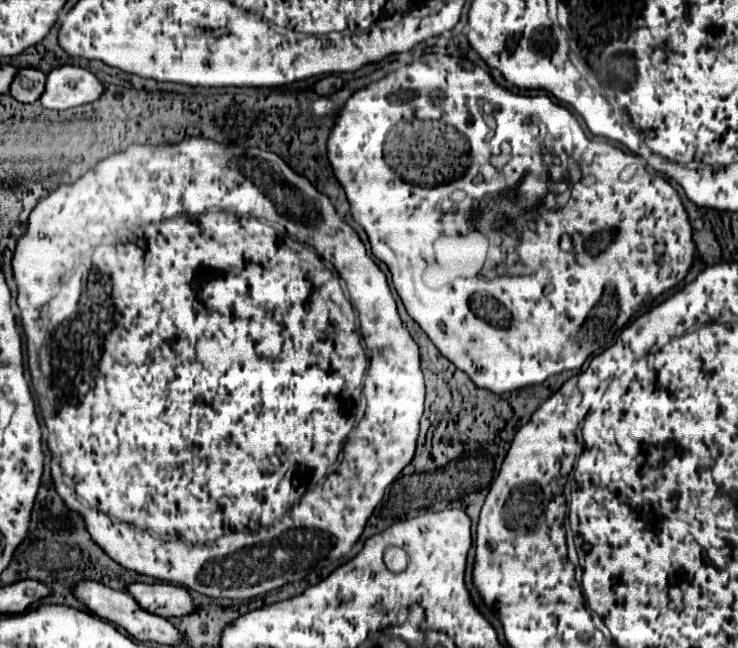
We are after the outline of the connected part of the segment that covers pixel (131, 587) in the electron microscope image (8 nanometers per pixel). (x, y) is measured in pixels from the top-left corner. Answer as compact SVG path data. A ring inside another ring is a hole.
M134 582L126 586L126 592L142 604L144 610L170 618L170 616L184 616L194 610L194 602L186 588L172 586L172 584L142 584Z

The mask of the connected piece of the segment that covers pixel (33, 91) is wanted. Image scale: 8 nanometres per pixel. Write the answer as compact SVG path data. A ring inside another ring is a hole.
M20 68L10 84L10 94L18 102L36 102L44 92L46 74L36 68Z

